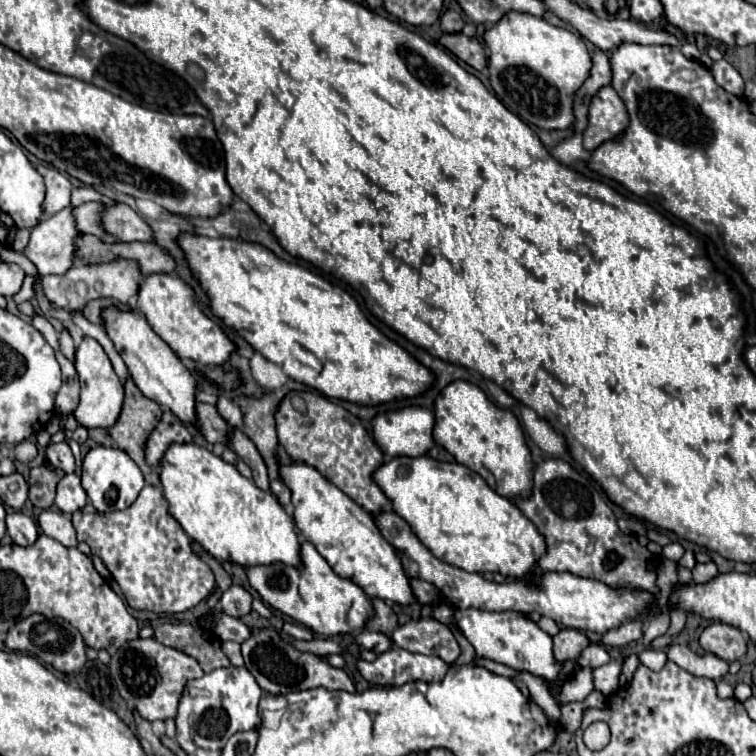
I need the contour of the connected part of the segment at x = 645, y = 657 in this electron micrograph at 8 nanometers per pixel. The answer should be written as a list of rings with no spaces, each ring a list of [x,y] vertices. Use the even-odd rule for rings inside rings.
[[[644,649],[638,657],[640,657],[640,663],[650,667],[652,671],[660,671],[664,667],[664,663],[666,663],[666,653],[656,651],[656,649]]]

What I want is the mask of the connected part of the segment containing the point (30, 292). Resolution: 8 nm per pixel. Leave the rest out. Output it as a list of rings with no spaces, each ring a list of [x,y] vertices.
[[[26,275],[24,277],[24,283],[22,283],[22,289],[14,295],[14,301],[16,303],[22,303],[22,301],[30,301],[34,295],[36,295],[36,289],[34,289],[34,277],[32,275]]]

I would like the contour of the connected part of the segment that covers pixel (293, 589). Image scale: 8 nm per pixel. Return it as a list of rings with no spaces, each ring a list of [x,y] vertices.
[[[308,541],[302,545],[302,563],[302,569],[294,569],[282,563],[274,563],[268,567],[248,567],[246,575],[250,585],[260,593],[264,603],[286,613],[294,621],[312,629],[314,633],[332,637],[362,629],[366,621],[374,615],[374,607],[366,593],[356,583],[338,577],[328,565],[328,561]]]

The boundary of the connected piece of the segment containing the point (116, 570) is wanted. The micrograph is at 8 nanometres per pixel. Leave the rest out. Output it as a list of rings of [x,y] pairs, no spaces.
[[[146,485],[138,499],[124,511],[98,513],[88,503],[72,513],[78,541],[88,543],[90,551],[104,561],[106,569],[118,581],[128,605],[134,609],[148,609],[154,613],[188,611],[206,599],[214,587],[214,573],[192,553],[190,537],[166,511],[168,501],[162,491]]]

